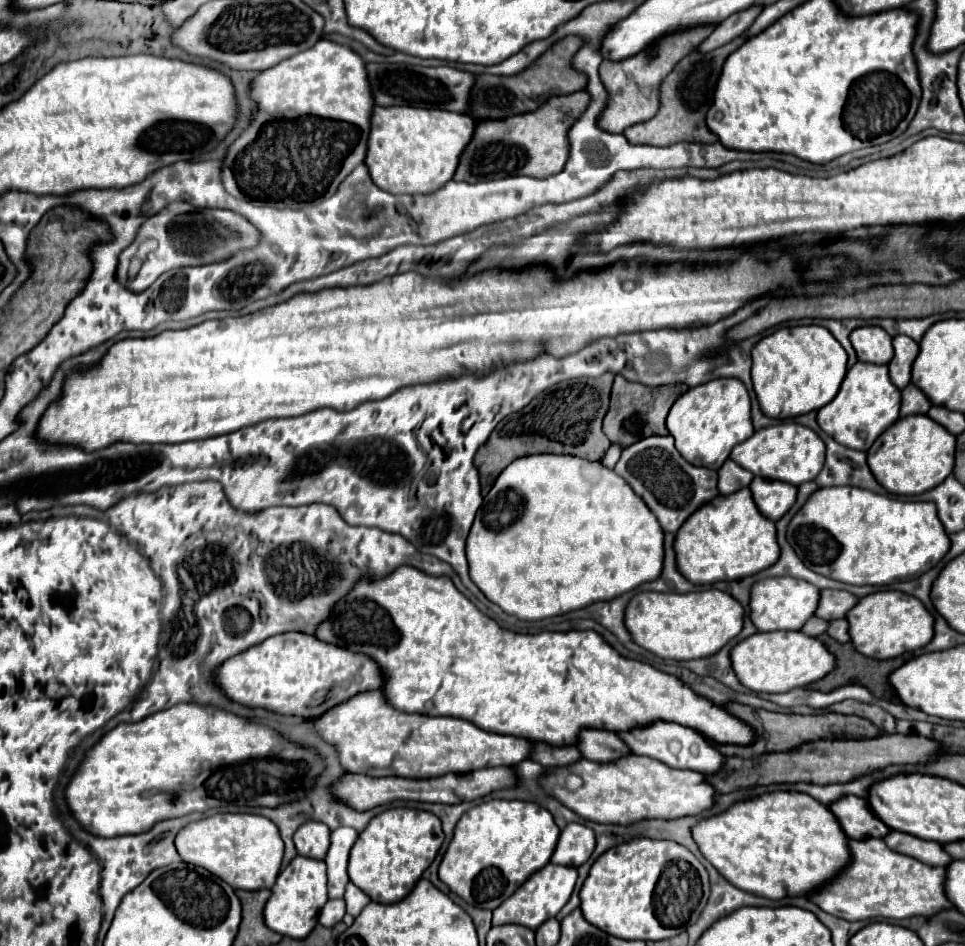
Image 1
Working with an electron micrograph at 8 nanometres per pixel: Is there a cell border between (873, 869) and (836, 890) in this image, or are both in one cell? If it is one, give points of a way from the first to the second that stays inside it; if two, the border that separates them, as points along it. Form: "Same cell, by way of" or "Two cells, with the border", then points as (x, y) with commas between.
Same cell, by way of (873, 878), (838, 890)

